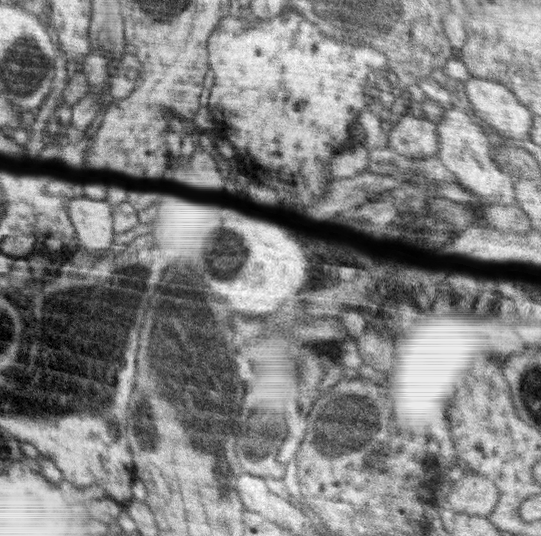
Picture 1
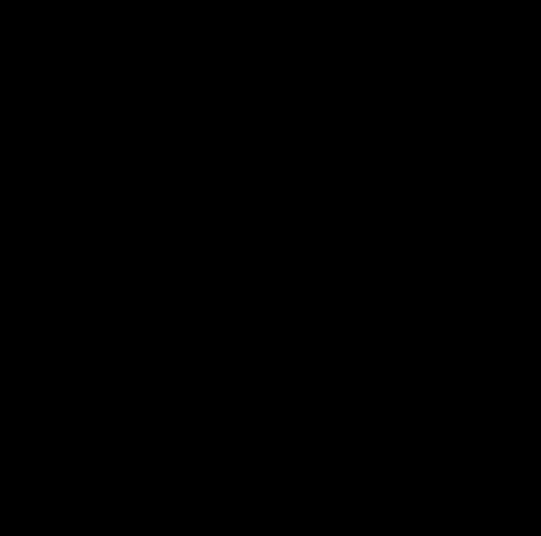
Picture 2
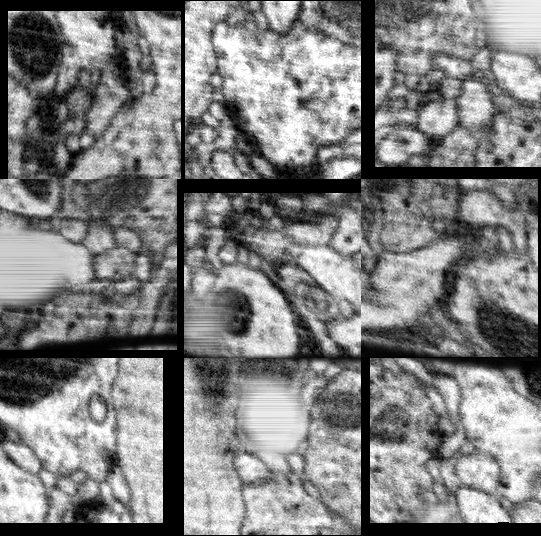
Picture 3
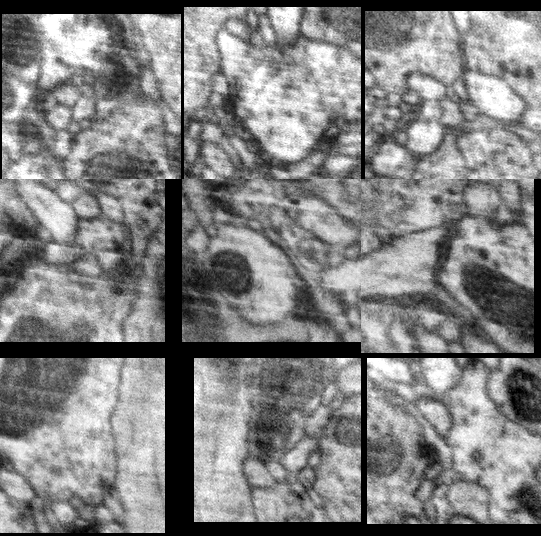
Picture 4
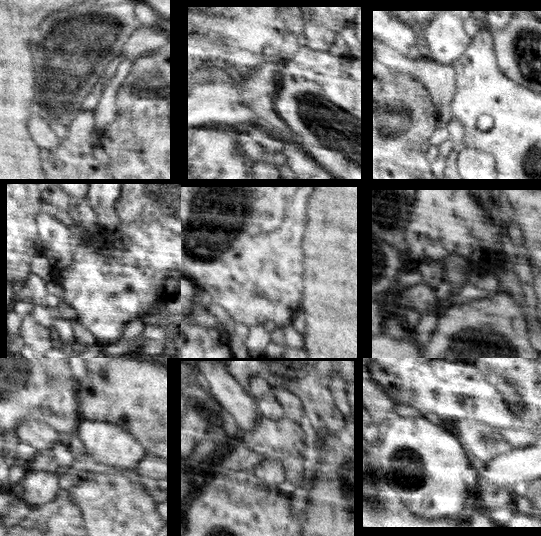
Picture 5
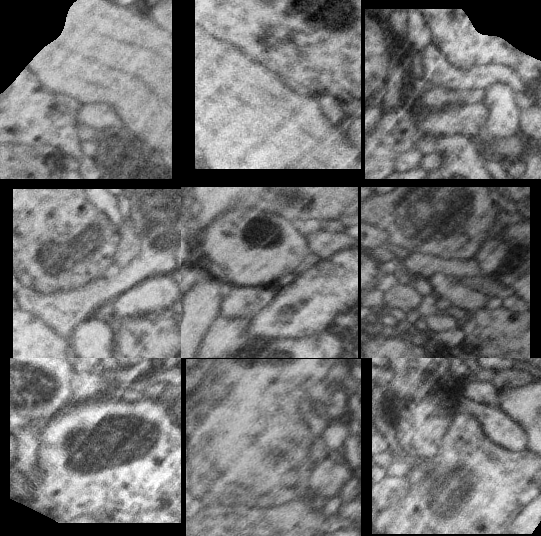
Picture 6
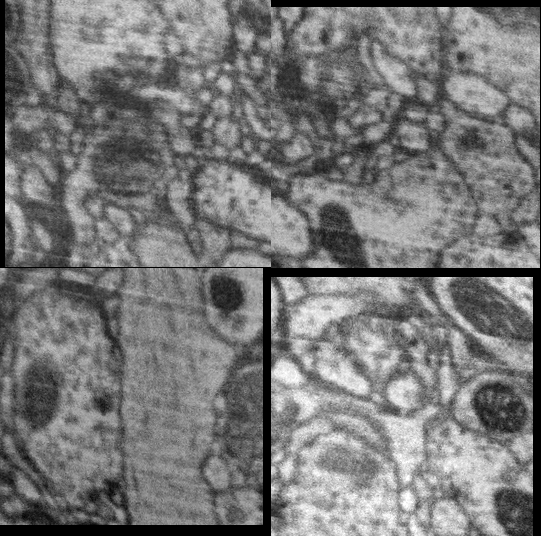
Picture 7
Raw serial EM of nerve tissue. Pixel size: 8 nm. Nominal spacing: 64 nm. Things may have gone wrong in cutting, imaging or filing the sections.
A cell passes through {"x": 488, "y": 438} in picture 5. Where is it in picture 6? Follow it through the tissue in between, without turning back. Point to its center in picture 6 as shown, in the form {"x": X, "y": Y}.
{"x": 239, "y": 301}

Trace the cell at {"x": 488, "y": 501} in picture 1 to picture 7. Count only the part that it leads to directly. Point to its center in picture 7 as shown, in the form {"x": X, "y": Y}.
{"x": 446, "y": 520}

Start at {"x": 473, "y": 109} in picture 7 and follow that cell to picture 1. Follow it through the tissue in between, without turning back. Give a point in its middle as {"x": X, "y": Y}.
{"x": 497, "y": 105}

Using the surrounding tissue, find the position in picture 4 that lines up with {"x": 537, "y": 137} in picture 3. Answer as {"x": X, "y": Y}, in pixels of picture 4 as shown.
{"x": 525, "y": 156}

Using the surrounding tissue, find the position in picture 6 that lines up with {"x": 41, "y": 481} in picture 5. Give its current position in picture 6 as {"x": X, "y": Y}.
{"x": 335, "y": 483}

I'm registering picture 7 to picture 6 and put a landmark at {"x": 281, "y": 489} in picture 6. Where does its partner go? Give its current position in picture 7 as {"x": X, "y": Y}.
{"x": 440, "y": 163}

